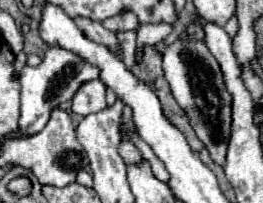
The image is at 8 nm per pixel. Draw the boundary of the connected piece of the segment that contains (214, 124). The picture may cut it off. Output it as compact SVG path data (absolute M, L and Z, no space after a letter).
M176 40L162 52L162 68L170 84L172 96L176 98L178 106L186 112L198 140L206 146L212 160L224 166L232 126L232 96L224 86L224 76L218 60L210 54L204 42Z

